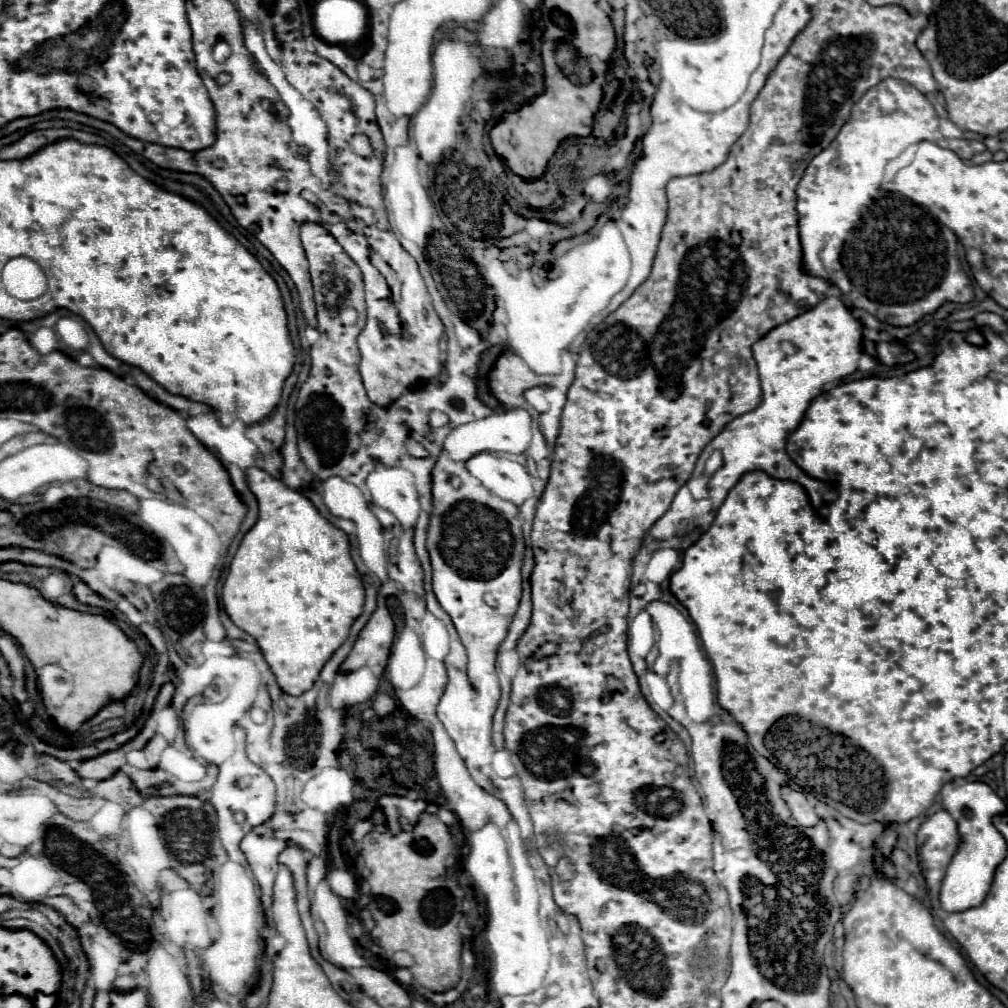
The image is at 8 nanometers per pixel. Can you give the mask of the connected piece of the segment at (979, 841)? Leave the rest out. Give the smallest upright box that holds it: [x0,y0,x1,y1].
[940,781,1006,911]

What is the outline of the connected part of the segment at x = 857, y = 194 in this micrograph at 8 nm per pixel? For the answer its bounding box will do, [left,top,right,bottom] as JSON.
[796,77,984,325]

